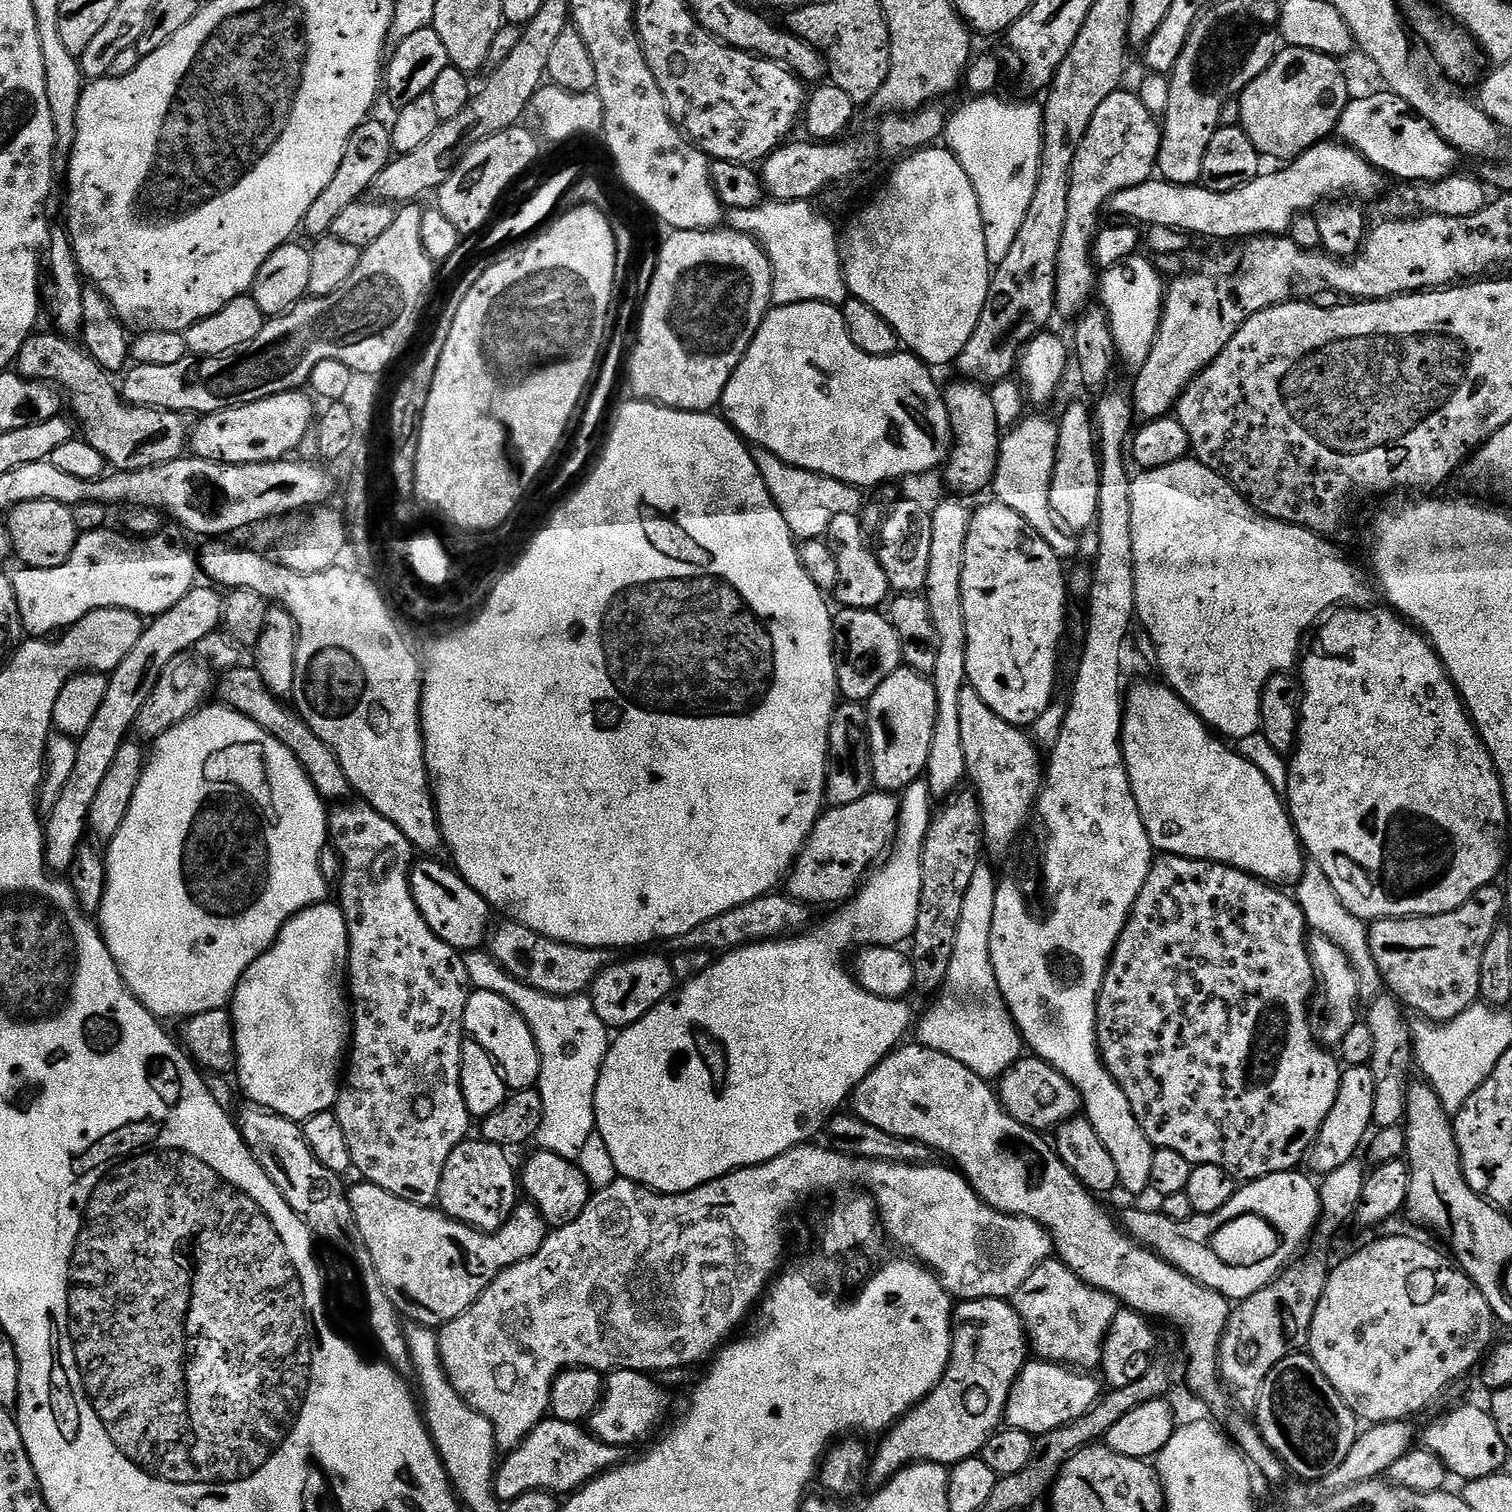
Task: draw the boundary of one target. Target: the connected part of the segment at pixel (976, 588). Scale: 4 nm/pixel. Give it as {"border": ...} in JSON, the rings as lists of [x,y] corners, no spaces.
{"border":[[[992,502],[984,504],[973,511],[970,522],[970,534],[966,534],[966,558],[962,566],[962,610],[966,610],[966,674],[968,684],[1002,718],[1007,724],[1029,726],[1052,704],[1052,695],[1056,692],[1056,663],[1060,660],[1060,643],[1064,640],[1064,631],[1068,628],[1068,584],[1064,581],[1064,568],[1062,559],[1049,546],[1042,537],[1036,533],[1026,518],[1008,506]]]}

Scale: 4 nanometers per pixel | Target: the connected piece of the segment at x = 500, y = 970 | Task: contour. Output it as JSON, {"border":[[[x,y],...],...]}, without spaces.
{"border":[[[477,950],[463,953],[466,962],[466,972],[470,974],[473,989],[490,990],[502,998],[506,998],[526,1018],[530,1030],[536,1039],[540,1051],[540,1078],[538,1091],[542,1098],[542,1126],[538,1130],[535,1143],[550,1154],[558,1154],[558,1158],[576,1162],[582,1152],[587,1138],[596,1131],[596,1087],[602,1070],[602,1062],[608,1053],[610,1029],[598,1018],[591,999],[582,996],[555,996],[542,990],[534,990],[534,986],[526,986],[518,982],[492,956],[491,951]]]}

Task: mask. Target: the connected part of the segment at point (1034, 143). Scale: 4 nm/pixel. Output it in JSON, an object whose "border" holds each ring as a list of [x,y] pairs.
{"border":[[[999,95],[976,96],[969,104],[964,104],[946,120],[946,147],[953,152],[978,194],[978,206],[982,210],[982,222],[986,234],[986,258],[995,266],[1010,254],[1014,234],[1022,227],[1022,218],[1030,210],[1030,198],[1034,198],[1034,186],[1038,186],[1038,170],[1042,154],[1042,134],[1044,133],[1044,109],[1036,104],[1007,104],[999,100]]]}

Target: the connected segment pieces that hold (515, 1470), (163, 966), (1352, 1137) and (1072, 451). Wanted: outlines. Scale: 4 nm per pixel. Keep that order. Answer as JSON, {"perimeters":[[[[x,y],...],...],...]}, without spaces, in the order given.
{"perimeters":[[[[546,1418],[517,1448],[499,1461],[494,1473],[496,1496],[501,1502],[522,1498],[527,1492],[551,1492],[571,1494],[579,1491],[601,1473],[617,1467],[622,1461],[623,1449],[610,1446],[593,1436],[581,1425],[555,1418]]],[[[215,707],[201,708],[154,741],[156,753],[147,757],[138,790],[134,790],[134,799],[130,801],[130,810],[126,810],[126,818],[118,834],[106,848],[108,881],[98,913],[100,935],[128,989],[136,995],[138,1002],[142,1002],[142,1006],[146,1006],[146,1010],[150,1010],[150,1014],[164,1022],[180,1022],[190,1016],[206,1014],[206,1010],[228,1008],[242,974],[255,962],[256,957],[270,950],[282,926],[286,926],[286,922],[290,922],[290,918],[302,910],[323,904],[329,899],[328,884],[320,869],[320,855],[328,840],[329,813],[326,811],[326,801],[316,793],[316,787],[312,785],[311,778],[304,772],[298,758],[294,758],[294,754],[290,754],[290,750],[286,750],[278,738],[266,734],[258,722],[238,714],[232,708]]],[[[1345,1067],[1340,1074],[1340,1089],[1338,1098],[1334,1098],[1334,1110],[1330,1110],[1326,1122],[1320,1127],[1318,1138],[1312,1143],[1312,1151],[1306,1157],[1307,1167],[1312,1167],[1317,1174],[1323,1174],[1330,1170],[1338,1170],[1338,1166],[1357,1159],[1359,1152],[1356,1151],[1360,1147],[1361,1151],[1369,1139],[1368,1128],[1373,1127],[1373,1114],[1374,1074],[1371,1067]]],[[[1072,404],[1064,412],[1064,418],[1059,419],[1059,444],[1057,450],[1056,466],[1053,470],[1052,486],[1050,488],[1050,500],[1052,511],[1065,529],[1073,533],[1084,532],[1093,527],[1098,514],[1098,486],[1100,485],[1100,454],[1096,438],[1096,426],[1094,423],[1094,412],[1091,407],[1084,404]]]]}

